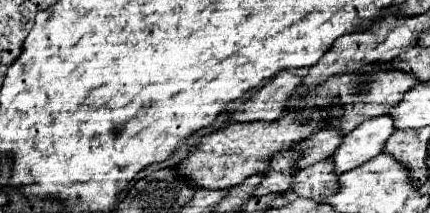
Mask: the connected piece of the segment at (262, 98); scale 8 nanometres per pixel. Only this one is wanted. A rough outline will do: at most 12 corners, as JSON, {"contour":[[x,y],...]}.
{"contour":[[282,70],[234,110],[236,122],[278,120],[302,82]]}

